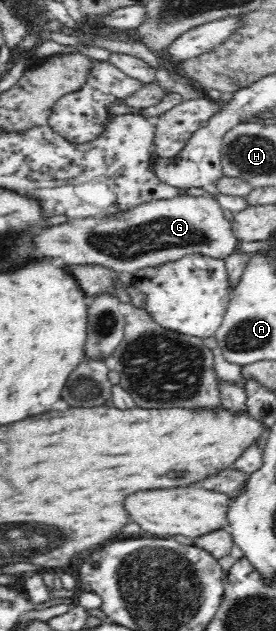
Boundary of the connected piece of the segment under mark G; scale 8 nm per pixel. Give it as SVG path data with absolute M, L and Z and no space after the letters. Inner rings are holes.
M177 195L173 198L149 200L137 204L129 210L117 212L115 215L102 218L90 217L71 219L65 224L47 227L33 236L35 251L39 256L53 256L63 259L65 265L101 265L113 271L134 273L147 267L161 266L168 262L179 260L189 255L209 256L224 260L235 250L239 249L237 237L233 233L233 224L225 217L223 208L214 197Z

